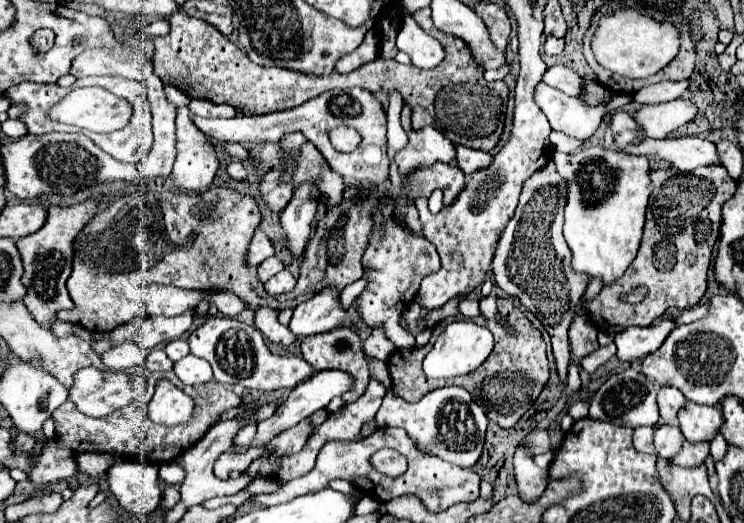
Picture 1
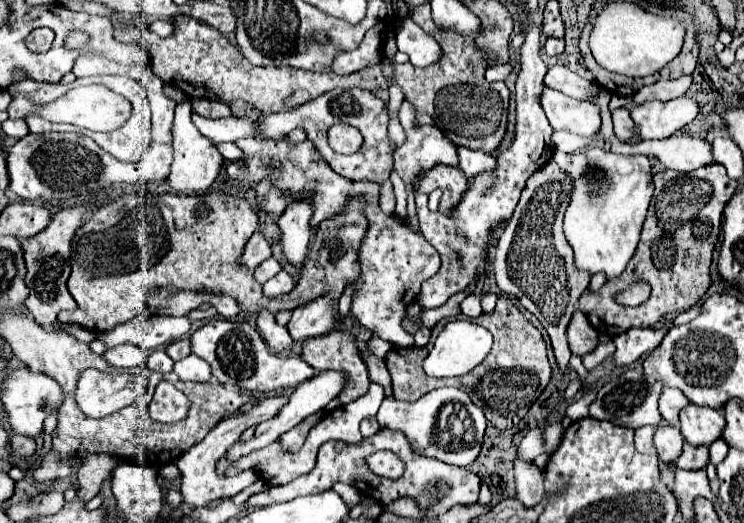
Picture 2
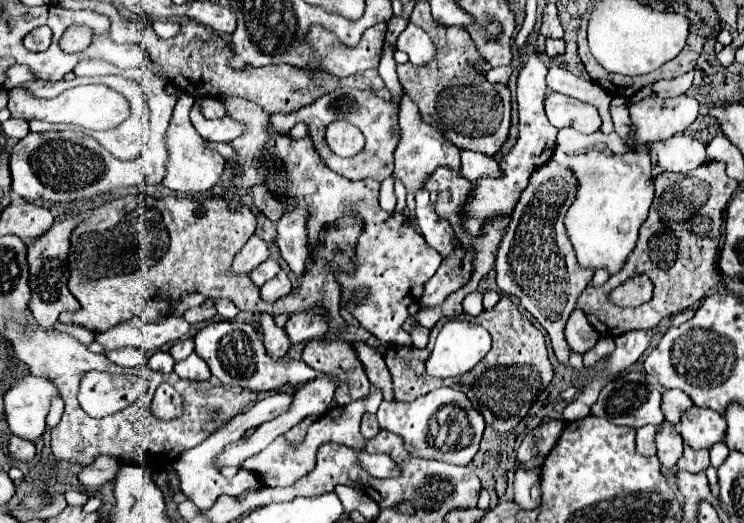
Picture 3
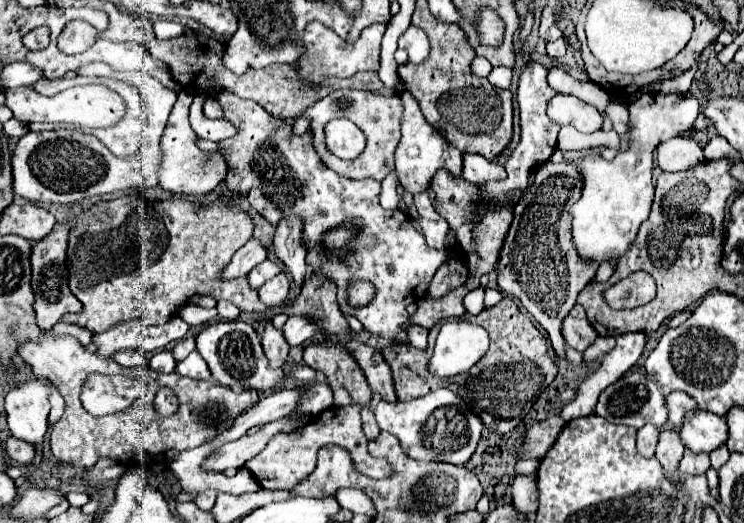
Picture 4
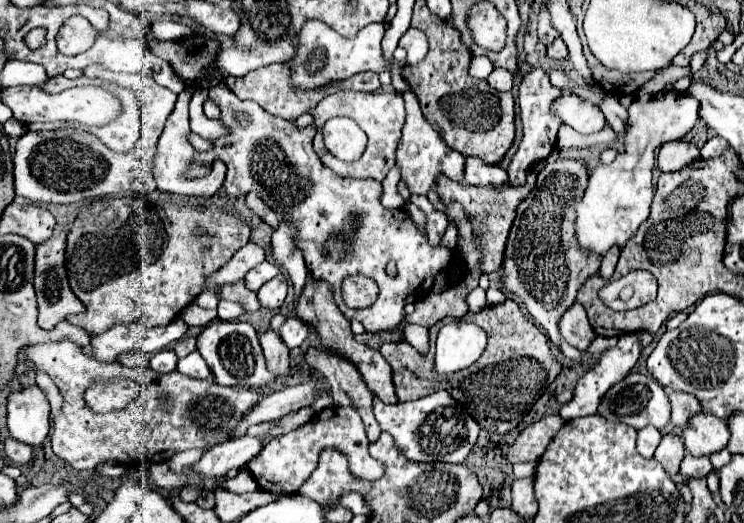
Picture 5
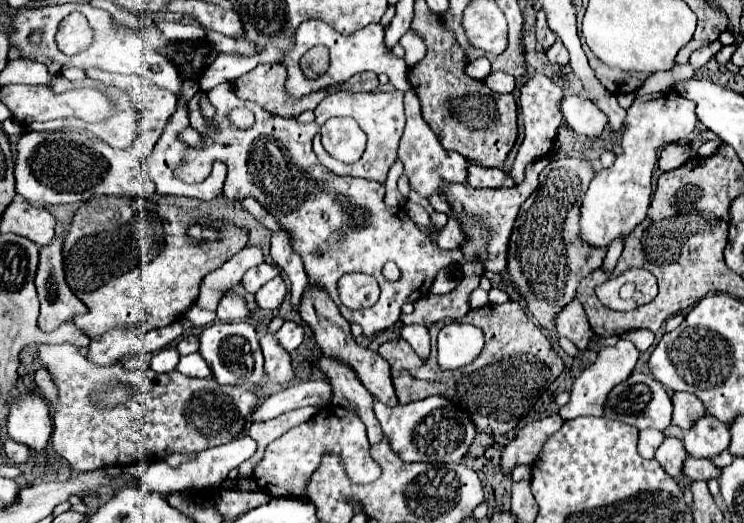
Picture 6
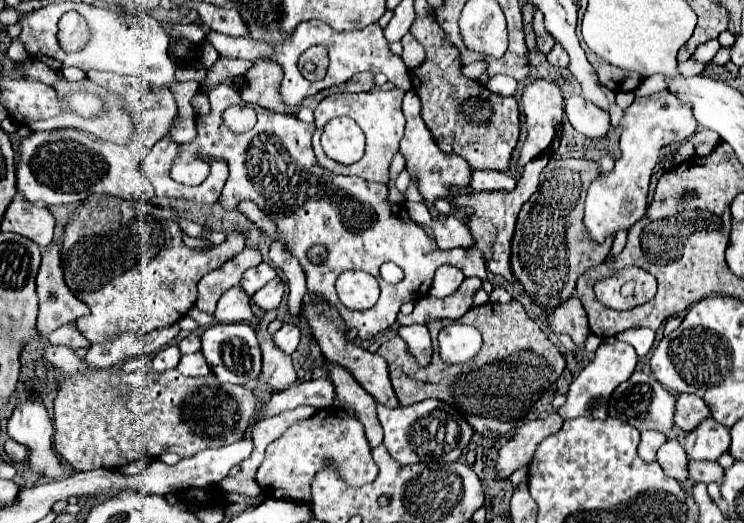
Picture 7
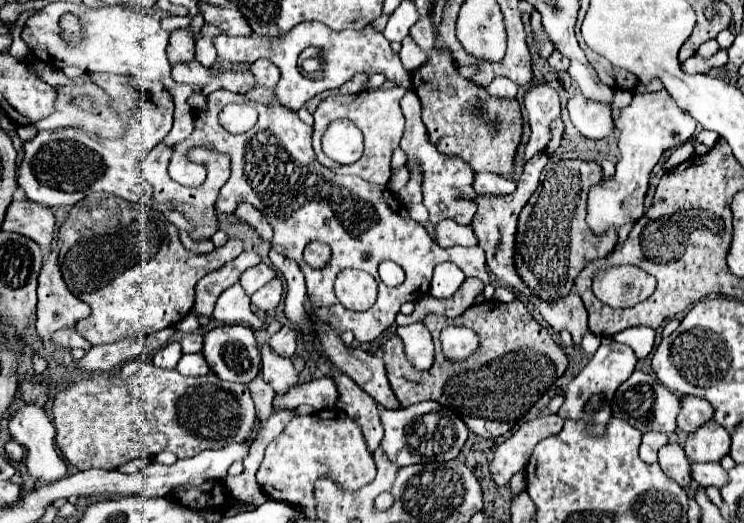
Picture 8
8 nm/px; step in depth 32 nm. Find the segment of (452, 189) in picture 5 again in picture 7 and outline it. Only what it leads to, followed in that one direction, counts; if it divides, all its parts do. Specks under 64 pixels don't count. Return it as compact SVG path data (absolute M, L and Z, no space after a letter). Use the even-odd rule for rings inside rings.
M542 154L534 160L530 160L524 166L524 174L522 180L516 184L516 188L512 192L468 192L460 188L460 192L456 192L456 204L464 204L466 208L472 208L472 216L468 216L468 220L464 222L474 238L474 246L472 248L480 248L484 254L484 264L492 274L500 274L502 278L506 278L508 282L514 284L514 290L522 292L520 284L514 280L512 272L510 272L510 238L514 234L514 224L516 224L516 216L522 208L522 204L536 192L538 188L538 176L544 170L544 166L548 164L548 154Z

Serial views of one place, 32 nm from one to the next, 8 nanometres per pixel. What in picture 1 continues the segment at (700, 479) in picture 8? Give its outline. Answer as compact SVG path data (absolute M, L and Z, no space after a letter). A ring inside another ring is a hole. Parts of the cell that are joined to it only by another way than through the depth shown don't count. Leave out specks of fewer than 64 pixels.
M684 442L680 452L670 462L678 466L700 466L708 456L708 452L710 452L710 442L700 442L700 444Z

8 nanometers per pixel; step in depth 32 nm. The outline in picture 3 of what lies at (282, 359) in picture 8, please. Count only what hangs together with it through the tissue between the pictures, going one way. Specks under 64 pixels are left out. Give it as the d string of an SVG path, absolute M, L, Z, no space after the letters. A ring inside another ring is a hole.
M262 312L260 316L260 330L262 330L262 340L264 340L264 346L268 350L268 354L272 358L282 358L288 348L290 348L290 340L288 340L288 334L274 324L274 316L268 314L268 312Z

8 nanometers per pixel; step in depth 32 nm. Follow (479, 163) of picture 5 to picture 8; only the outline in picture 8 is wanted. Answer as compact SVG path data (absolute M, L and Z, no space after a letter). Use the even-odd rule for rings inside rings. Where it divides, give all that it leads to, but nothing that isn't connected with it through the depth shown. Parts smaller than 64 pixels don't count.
M476 172L474 190L478 194L510 194L516 190L516 182L506 176L496 176L492 172Z

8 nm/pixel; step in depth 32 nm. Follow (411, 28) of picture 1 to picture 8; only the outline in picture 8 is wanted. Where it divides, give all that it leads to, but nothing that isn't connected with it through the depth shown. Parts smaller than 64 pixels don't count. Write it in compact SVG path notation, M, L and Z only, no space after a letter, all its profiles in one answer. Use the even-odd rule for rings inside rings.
M408 34L404 40L402 40L402 50L400 50L400 58L402 58L402 64L408 72L420 68L427 60L427 54L414 42L414 38Z

